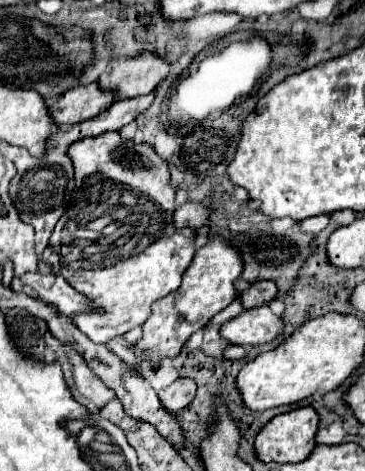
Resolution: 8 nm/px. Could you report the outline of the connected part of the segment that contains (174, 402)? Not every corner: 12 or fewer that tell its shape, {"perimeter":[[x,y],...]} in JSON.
{"perimeter":[[177,379],[161,389],[169,413],[185,409],[195,397],[193,379]]}

